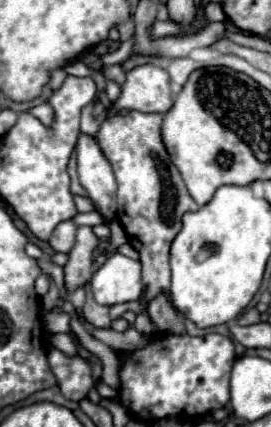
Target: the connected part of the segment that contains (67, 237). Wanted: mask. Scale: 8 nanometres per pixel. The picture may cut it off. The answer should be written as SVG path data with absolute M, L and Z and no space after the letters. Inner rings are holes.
M71 220L61 222L61 224L53 230L53 234L51 234L51 238L49 238L51 248L53 248L55 252L65 252L65 254L69 254L71 248L73 248L73 244L75 244L75 232L77 232L77 226L75 226Z

